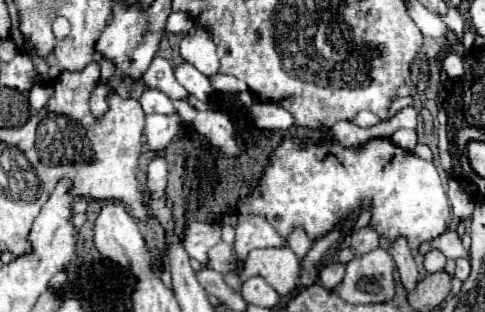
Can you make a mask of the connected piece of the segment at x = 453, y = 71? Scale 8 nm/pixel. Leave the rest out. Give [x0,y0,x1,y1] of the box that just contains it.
[443,54,463,78]

